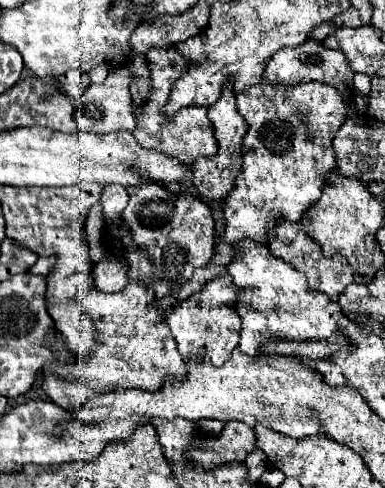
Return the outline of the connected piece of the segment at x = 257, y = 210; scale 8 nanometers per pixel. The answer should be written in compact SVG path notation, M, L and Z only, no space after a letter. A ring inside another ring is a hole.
M261 81L237 95L237 109L249 123L249 131L243 137L241 175L223 201L225 229L215 245L215 255L209 261L209 267L197 269L189 283L173 293L177 301L193 297L205 283L217 275L225 275L227 265L239 253L235 243L255 239L257 243L267 245L275 235L277 223L299 223L303 211L321 197L323 183L329 171L335 169L333 135L339 131L347 115L347 103L337 89L325 87L323 83L269 87L269 83Z

